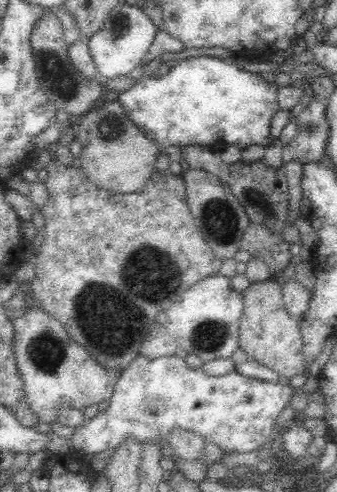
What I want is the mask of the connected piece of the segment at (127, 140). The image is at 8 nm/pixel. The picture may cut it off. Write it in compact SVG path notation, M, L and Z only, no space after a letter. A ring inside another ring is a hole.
M119 101L96 104L74 121L75 139L82 147L79 158L82 164L82 173L98 187L107 189L115 194L136 193L140 191L151 179L156 170L158 155L162 152L159 145L151 141L125 113ZM105 117L119 117L123 133L117 139L105 139L99 133L99 125Z

